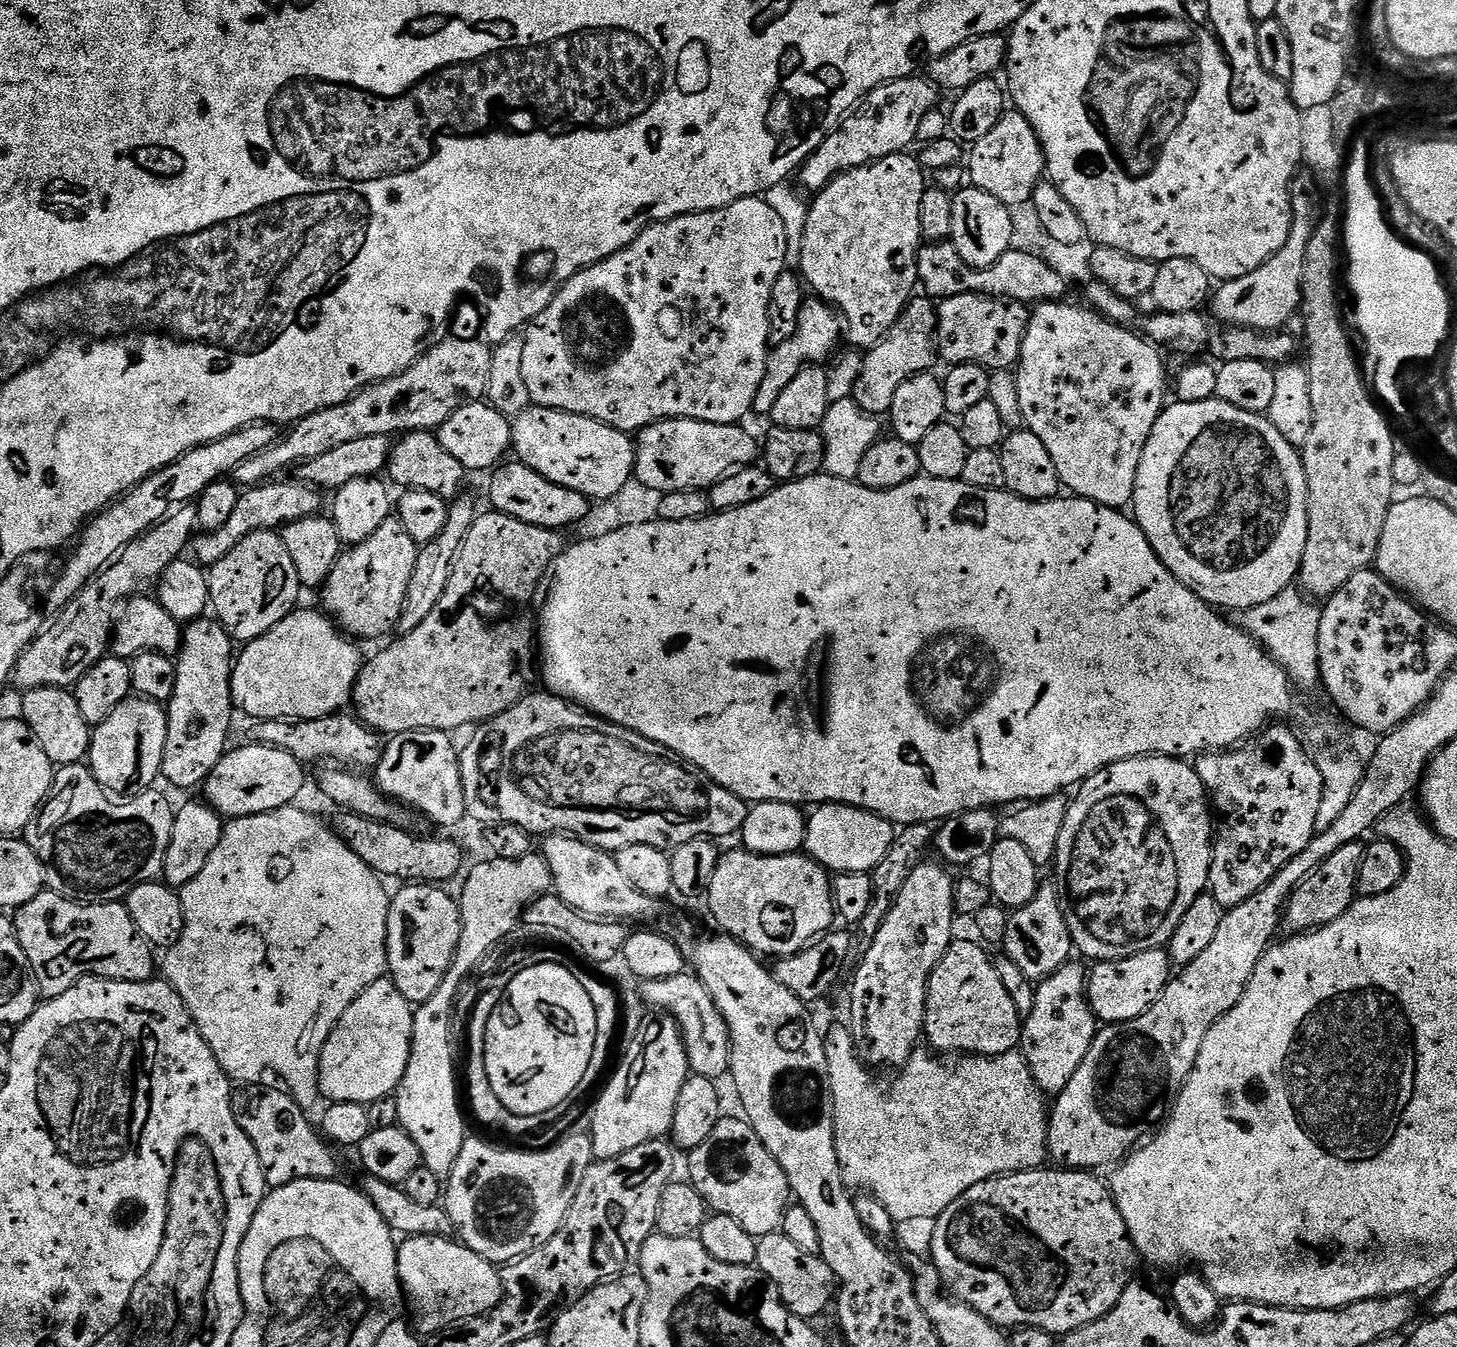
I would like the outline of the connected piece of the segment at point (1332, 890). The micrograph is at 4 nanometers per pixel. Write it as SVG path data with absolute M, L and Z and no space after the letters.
M1357 842L1350 846L1342 846L1326 862L1319 864L1306 879L1293 890L1288 900L1288 906L1284 910L1283 923L1292 927L1296 934L1313 931L1338 919L1345 910L1357 899L1356 879L1358 878L1358 866L1364 857L1365 845Z

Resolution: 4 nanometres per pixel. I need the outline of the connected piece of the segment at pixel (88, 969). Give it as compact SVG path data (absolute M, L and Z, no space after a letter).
M45 890L39 892L26 906L15 913L14 927L16 937L32 967L32 975L36 977L39 995L44 998L61 996L70 986L74 986L83 976L103 976L106 980L125 980L126 982L142 982L153 979L158 968L158 960L152 957L153 945L134 926L127 907L123 903L86 904L79 900L68 900L56 892Z

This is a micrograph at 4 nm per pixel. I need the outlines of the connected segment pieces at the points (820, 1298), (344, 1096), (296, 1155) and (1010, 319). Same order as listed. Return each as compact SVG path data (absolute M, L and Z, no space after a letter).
M782 1230L757 1239L755 1267L768 1276L770 1282L774 1282L788 1311L793 1312L801 1320L811 1321L812 1316L822 1315L827 1308L829 1311L834 1300L834 1293L838 1288L836 1277L832 1275L830 1266L826 1266L826 1262L820 1255L806 1254L806 1250L802 1250L794 1241L786 1238Z
M391 978L374 982L361 996L354 998L346 1014L338 1018L330 1038L326 1038L319 1045L321 1097L328 1102L354 1102L367 1106L378 1098L393 1095L406 1074L406 1066L412 1053L413 1015L413 1004L402 998L402 990L394 986Z
M263 1083L240 1086L233 1091L232 1109L238 1126L254 1142L254 1150L258 1150L258 1162L262 1162L264 1177L269 1189L281 1188L295 1180L335 1180L341 1174L340 1164L332 1157L333 1149L329 1141L318 1131L317 1125L308 1121L309 1113L301 1108L283 1087L264 1088Z
M977 292L970 294L958 294L951 296L948 300L941 300L938 304L938 311L936 314L936 342L938 345L938 356L941 361L945 360L945 365L951 366L954 364L981 364L984 368L989 370L1008 370L1019 361L1020 351L1022 350L1022 338L1026 334L1026 326L1028 325L1028 318L1030 312L1025 305L1019 302L1009 302L1005 299L996 300L992 296L979 296Z

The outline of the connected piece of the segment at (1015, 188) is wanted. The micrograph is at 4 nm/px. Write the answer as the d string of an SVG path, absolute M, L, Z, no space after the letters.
M1005 111L1004 117L976 144L971 145L966 156L966 176L971 187L986 194L994 194L998 202L1009 206L1027 205L1032 199L1034 190L1045 175L1044 151L1038 134L1021 112Z

